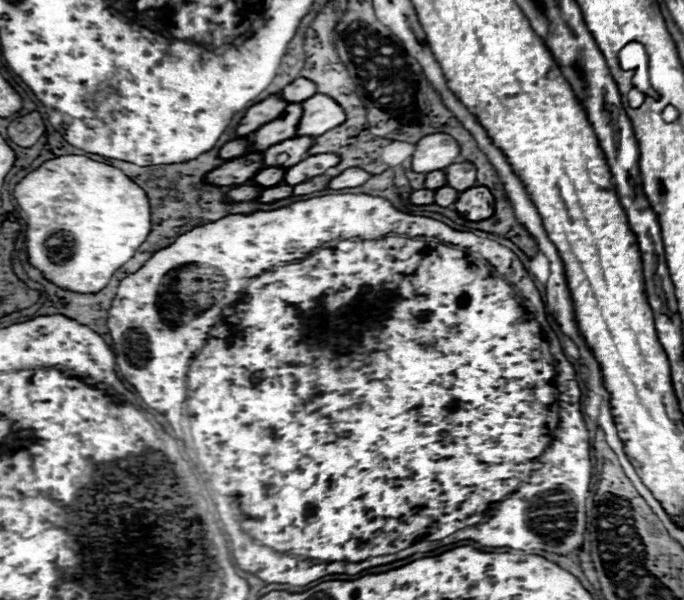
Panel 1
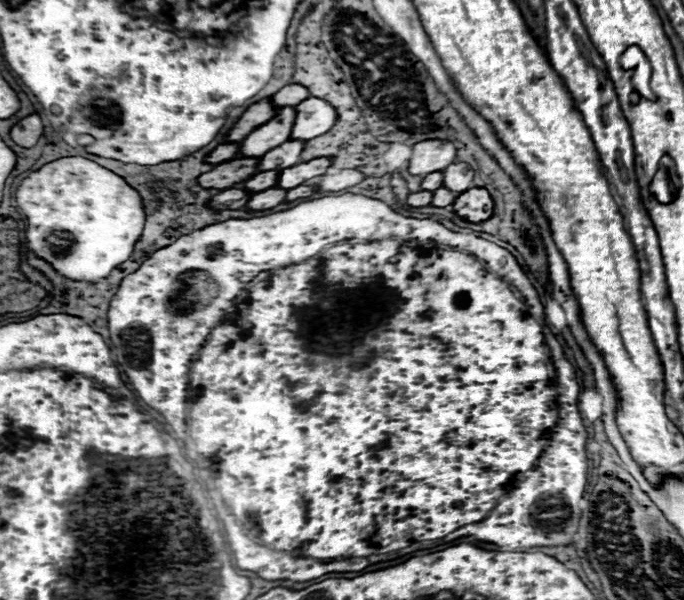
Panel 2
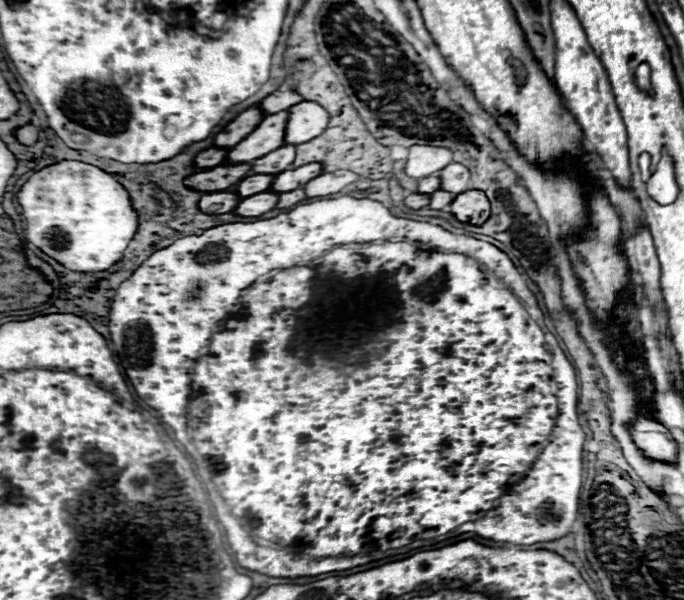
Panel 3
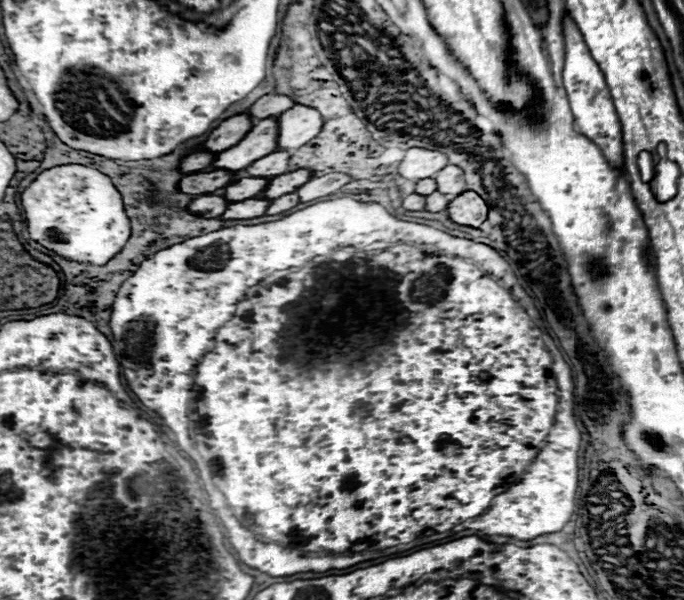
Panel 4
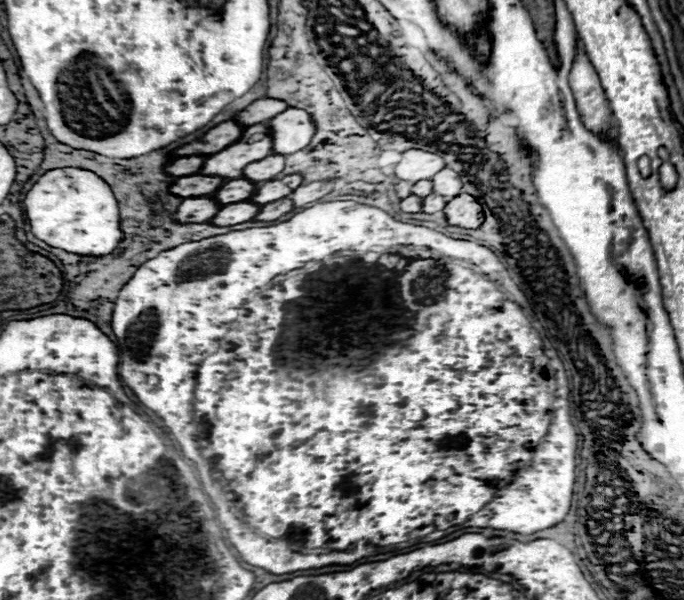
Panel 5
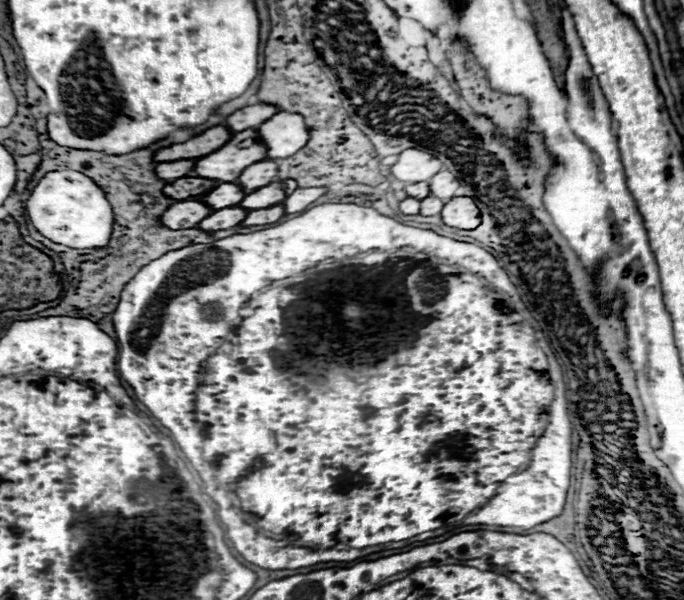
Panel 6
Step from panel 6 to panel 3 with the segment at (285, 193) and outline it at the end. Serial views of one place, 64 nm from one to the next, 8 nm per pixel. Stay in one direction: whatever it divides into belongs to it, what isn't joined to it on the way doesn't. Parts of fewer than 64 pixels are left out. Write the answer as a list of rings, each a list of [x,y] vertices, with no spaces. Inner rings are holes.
[[[320,162],[304,164],[304,166],[300,166],[300,168],[280,172],[280,174],[274,178],[272,190],[274,190],[274,192],[290,192],[290,190],[294,190],[294,188],[302,188],[304,184],[308,184],[312,178],[316,178],[316,176],[320,176],[320,174],[322,174],[322,164],[320,164]]]

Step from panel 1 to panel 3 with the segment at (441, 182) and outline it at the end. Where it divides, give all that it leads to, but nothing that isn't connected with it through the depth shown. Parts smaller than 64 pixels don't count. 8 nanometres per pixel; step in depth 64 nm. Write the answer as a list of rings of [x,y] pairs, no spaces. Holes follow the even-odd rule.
[[[428,176],[428,178],[422,178],[418,182],[418,192],[426,192],[426,194],[432,194],[440,188],[440,178],[438,176]]]

